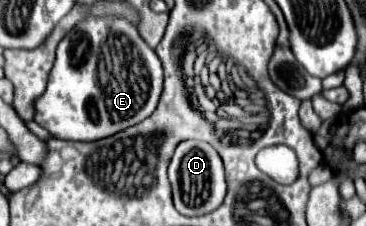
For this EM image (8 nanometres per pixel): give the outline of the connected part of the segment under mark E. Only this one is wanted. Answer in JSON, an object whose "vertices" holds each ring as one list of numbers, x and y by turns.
{"vertices":[[84,17,58,43,46,91,34,101,34,121,54,137,96,141,152,115,162,93,162,63,156,51,124,17]]}

